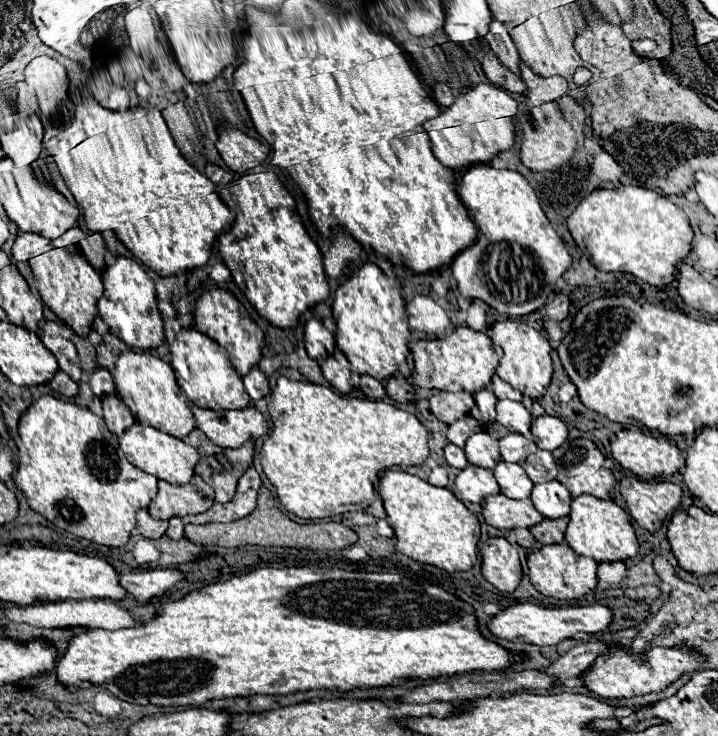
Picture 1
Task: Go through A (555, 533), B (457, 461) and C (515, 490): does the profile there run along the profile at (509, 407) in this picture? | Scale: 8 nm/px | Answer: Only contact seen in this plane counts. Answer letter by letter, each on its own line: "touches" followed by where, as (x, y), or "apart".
A: apart
B: apart
C: apart

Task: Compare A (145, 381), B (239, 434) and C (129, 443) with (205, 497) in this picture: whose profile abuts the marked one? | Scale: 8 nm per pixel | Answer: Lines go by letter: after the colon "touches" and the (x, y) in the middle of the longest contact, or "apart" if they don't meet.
A: apart
B: apart
C: touches (176, 484)

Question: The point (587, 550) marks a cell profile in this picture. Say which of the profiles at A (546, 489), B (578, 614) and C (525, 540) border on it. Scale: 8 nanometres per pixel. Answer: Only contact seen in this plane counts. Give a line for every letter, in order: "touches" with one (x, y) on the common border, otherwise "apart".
A: touches (570, 506)
B: apart
C: apart

